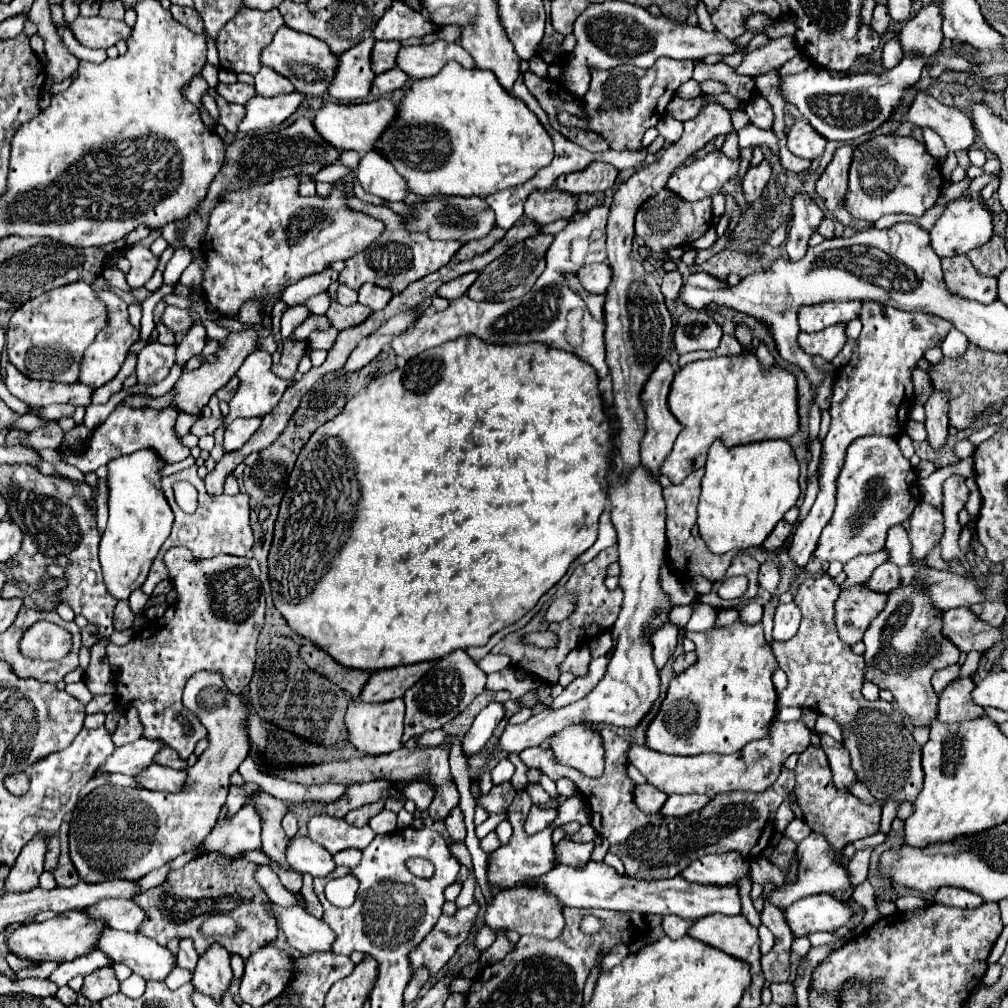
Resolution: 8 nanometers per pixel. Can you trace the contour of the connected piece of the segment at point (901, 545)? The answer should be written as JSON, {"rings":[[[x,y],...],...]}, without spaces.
{"rings":[[[897,524],[889,530],[887,534],[887,550],[889,550],[889,560],[895,562],[895,564],[909,564],[911,562],[911,542],[907,538],[907,530],[903,528],[903,524]]]}

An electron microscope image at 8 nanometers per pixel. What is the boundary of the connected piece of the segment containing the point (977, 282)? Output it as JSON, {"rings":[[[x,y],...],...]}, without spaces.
{"rings":[[[967,256],[943,258],[941,264],[949,292],[981,304],[991,304],[997,300],[997,280],[977,274]]]}

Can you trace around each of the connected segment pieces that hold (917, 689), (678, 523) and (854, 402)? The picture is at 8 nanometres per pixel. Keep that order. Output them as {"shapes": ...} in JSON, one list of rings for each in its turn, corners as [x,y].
{"shapes":[[[[909,586],[899,588],[897,592],[891,592],[887,596],[887,604],[883,612],[869,624],[865,638],[863,638],[867,650],[863,654],[865,658],[865,682],[877,684],[881,690],[889,690],[897,702],[897,706],[911,718],[915,726],[931,724],[931,720],[937,716],[937,694],[931,686],[931,676],[951,664],[957,664],[961,652],[941,634],[941,612],[929,604],[929,596],[923,592],[921,586]]],[[[703,470],[691,472],[687,476],[685,482],[677,484],[677,486],[669,486],[663,488],[663,498],[667,504],[667,554],[669,554],[669,566],[683,578],[691,578],[691,576],[705,576],[711,582],[721,580],[721,576],[725,574],[725,570],[729,568],[731,560],[739,554],[735,552],[727,552],[727,554],[713,554],[709,552],[709,548],[705,546],[705,542],[701,538],[695,538],[691,534],[691,528],[695,526],[697,520],[697,500],[701,494],[701,478],[703,478]]],[[[863,302],[859,320],[863,324],[861,336],[857,340],[855,352],[849,364],[841,366],[835,372],[833,384],[833,398],[831,398],[831,428],[823,442],[823,462],[821,462],[821,476],[819,476],[819,494],[809,510],[807,518],[799,524],[787,556],[791,562],[803,570],[821,536],[821,530],[833,516],[835,508],[835,480],[841,472],[845,452],[849,444],[861,436],[881,434],[881,436],[897,436],[905,428],[905,420],[909,418],[909,408],[913,404],[913,382],[911,382],[911,368],[917,366],[917,360],[923,358],[923,352],[933,346],[941,346],[947,332],[953,328],[951,322],[921,314],[921,312],[899,312],[889,306],[881,306],[875,302]]]]}

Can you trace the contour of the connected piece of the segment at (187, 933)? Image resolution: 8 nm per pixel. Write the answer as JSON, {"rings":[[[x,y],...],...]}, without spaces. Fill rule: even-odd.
{"rings":[[[215,852],[203,854],[195,860],[191,860],[181,870],[173,870],[167,874],[167,880],[141,896],[133,900],[139,908],[145,908],[145,924],[141,924],[141,934],[157,940],[161,946],[167,946],[169,940],[183,940],[191,938],[195,944],[197,954],[207,952],[211,942],[219,940],[219,944],[233,956],[241,956],[247,960],[251,952],[261,948],[263,944],[269,944],[277,938],[277,918],[271,914],[265,890],[255,880],[257,864],[247,860],[227,860]],[[227,912],[239,926],[237,938],[213,938],[207,940],[199,932],[205,918],[213,914]]]}

